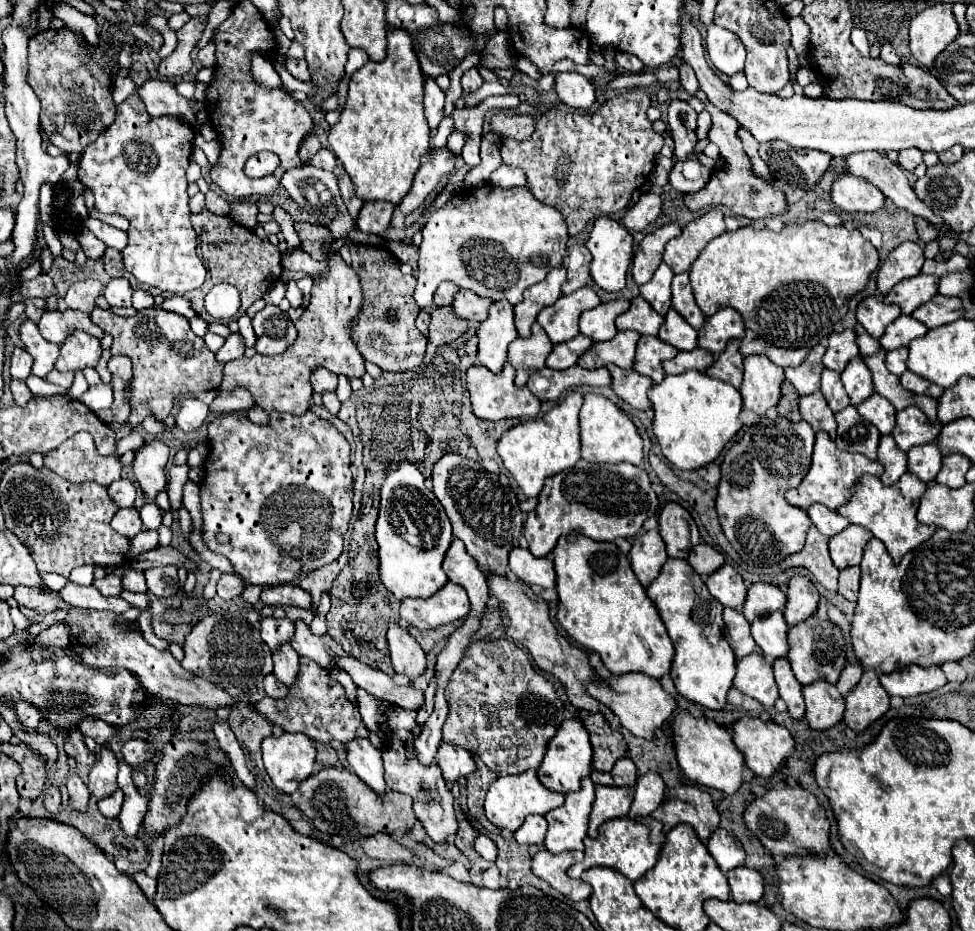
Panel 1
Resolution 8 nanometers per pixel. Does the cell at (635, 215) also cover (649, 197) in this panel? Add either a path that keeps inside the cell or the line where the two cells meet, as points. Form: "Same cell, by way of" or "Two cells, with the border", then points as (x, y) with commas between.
Same cell, by way of (644, 209)

